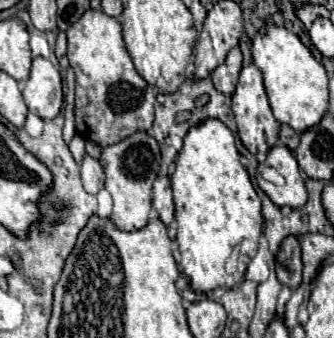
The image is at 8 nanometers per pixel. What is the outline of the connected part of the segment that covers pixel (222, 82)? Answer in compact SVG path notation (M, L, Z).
M232 48L228 52L228 56L226 56L226 62L220 64L210 74L210 80L212 80L214 88L218 92L222 92L224 96L232 96L234 90L236 90L240 68L242 68L242 52L240 52L240 48Z

